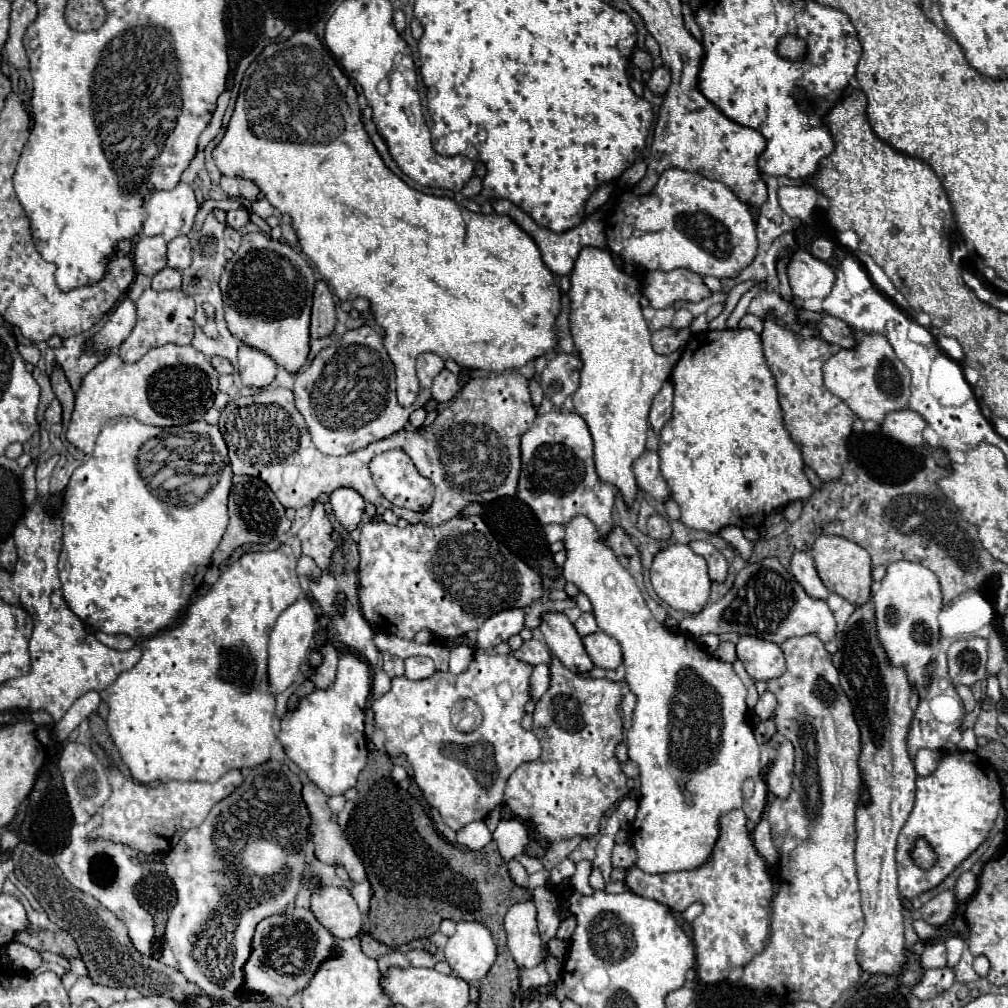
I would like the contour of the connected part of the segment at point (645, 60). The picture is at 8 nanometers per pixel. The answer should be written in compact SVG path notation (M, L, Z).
M635 50L635 54L633 54L633 64L639 66L641 70L653 70L653 60L651 60L651 56L649 56L647 52L643 52L643 50Z

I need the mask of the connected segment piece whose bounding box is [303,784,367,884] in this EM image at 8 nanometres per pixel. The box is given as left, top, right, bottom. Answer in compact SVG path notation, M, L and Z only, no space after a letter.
M305 784L303 800L307 802L307 808L313 816L311 836L317 858L325 864L343 864L345 870L349 872L349 878L355 884L363 882L367 878L365 868L357 858L357 854L353 852L351 844L345 840L343 830L331 820L331 810L327 808L327 796L315 784Z

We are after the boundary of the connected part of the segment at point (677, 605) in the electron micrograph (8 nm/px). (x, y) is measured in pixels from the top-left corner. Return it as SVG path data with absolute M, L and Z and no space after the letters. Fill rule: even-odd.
M669 544L655 556L651 566L651 584L665 604L687 614L699 614L707 606L711 594L711 578L707 574L707 562L705 558L695 554L687 544Z

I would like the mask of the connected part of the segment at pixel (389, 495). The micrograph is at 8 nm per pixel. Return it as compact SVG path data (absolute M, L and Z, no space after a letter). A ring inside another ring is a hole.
M389 450L385 454L375 456L371 460L371 464L369 464L369 470L371 470L373 482L379 488L379 492L394 505L399 503L399 506L410 508L417 512L425 512L431 506L433 492L435 492L433 482L417 472L413 460L403 450Z

